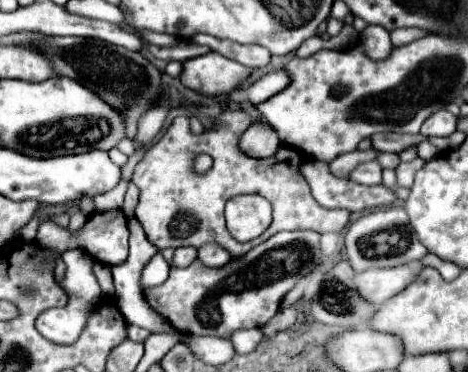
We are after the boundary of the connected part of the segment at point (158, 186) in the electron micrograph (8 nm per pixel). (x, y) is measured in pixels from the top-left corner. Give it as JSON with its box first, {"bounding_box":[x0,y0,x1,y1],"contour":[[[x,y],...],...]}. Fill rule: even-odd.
{"bounding_box":[133,109,349,267],"contour":[[[227,109],[215,119],[215,125],[211,129],[195,135],[189,129],[189,119],[185,115],[179,115],[165,131],[161,141],[147,149],[143,161],[135,167],[133,173],[133,183],[141,193],[135,217],[141,221],[145,235],[149,237],[149,241],[153,241],[153,245],[157,245],[159,249],[203,245],[199,249],[199,259],[209,267],[221,267],[231,261],[231,255],[243,257],[249,249],[281,229],[313,229],[317,233],[329,233],[341,231],[347,225],[349,211],[325,209],[313,199],[311,189],[301,173],[305,155],[299,149],[281,145],[275,155],[265,159],[247,157],[239,149],[239,137],[245,129],[249,129],[249,125],[249,113]],[[199,153],[207,153],[213,157],[213,167],[207,173],[193,171],[193,161]],[[247,193],[267,197],[267,201],[273,205],[273,223],[259,239],[239,243],[225,227],[223,207],[231,197]]]}

